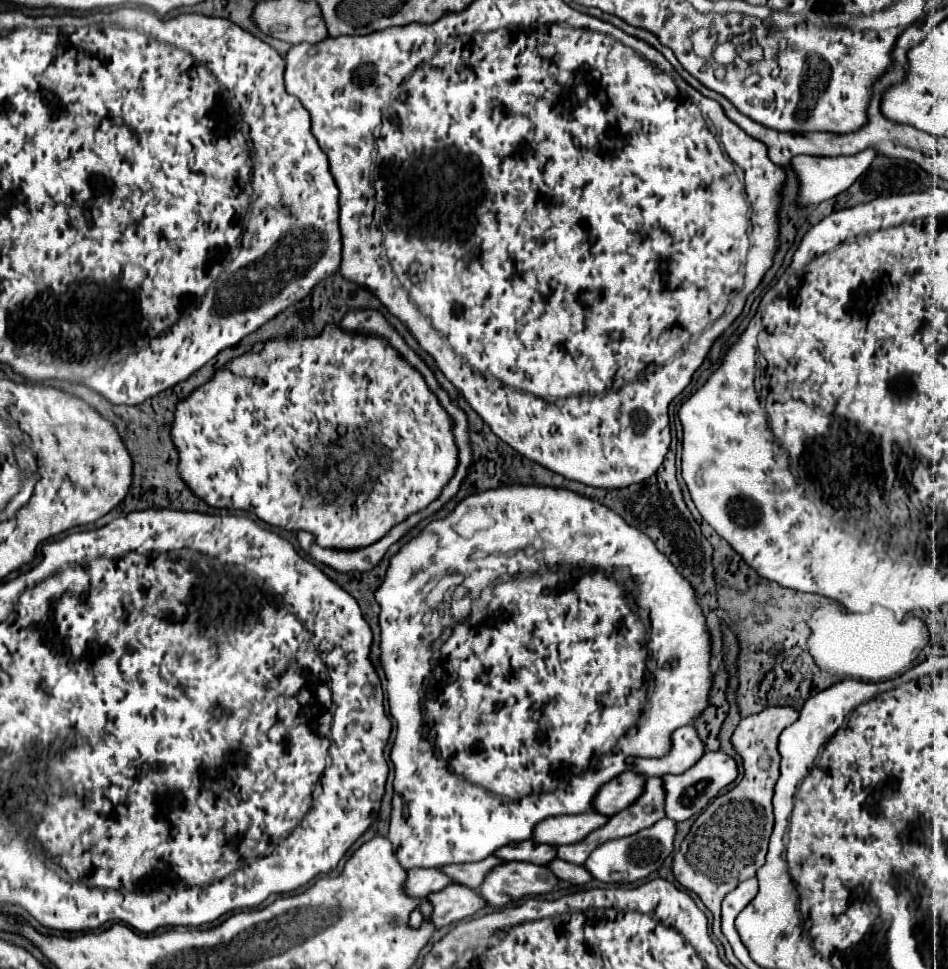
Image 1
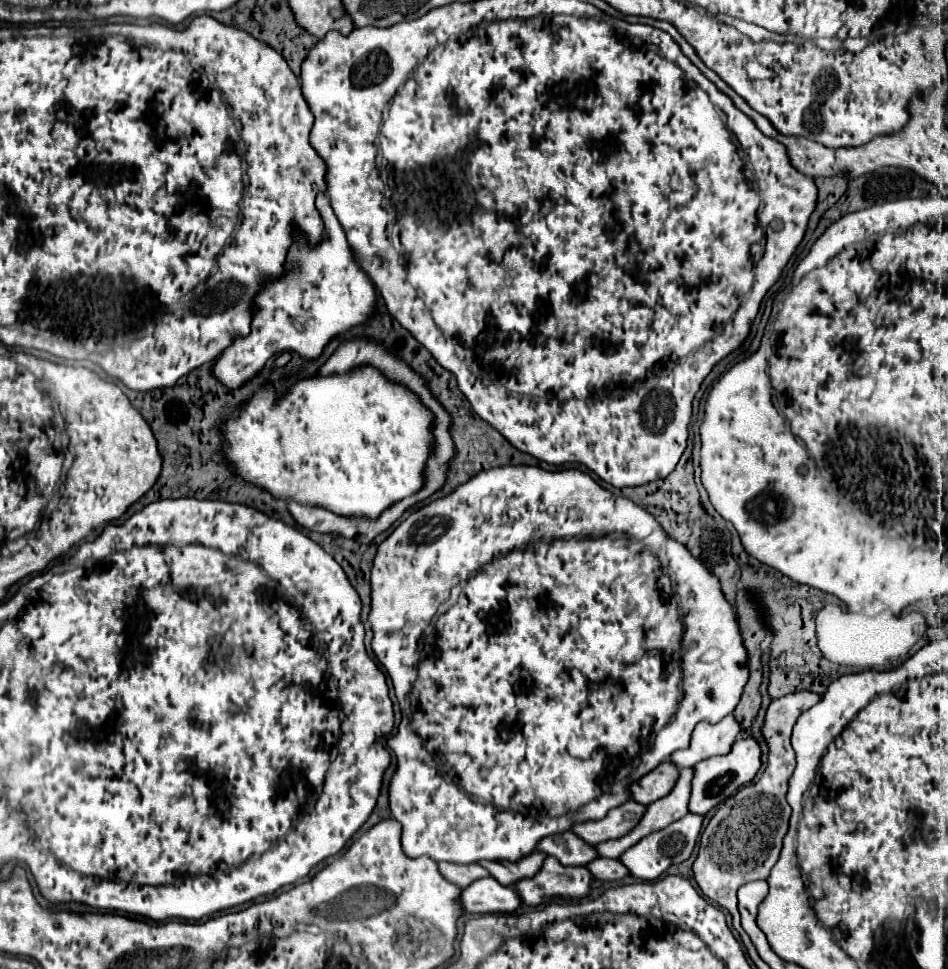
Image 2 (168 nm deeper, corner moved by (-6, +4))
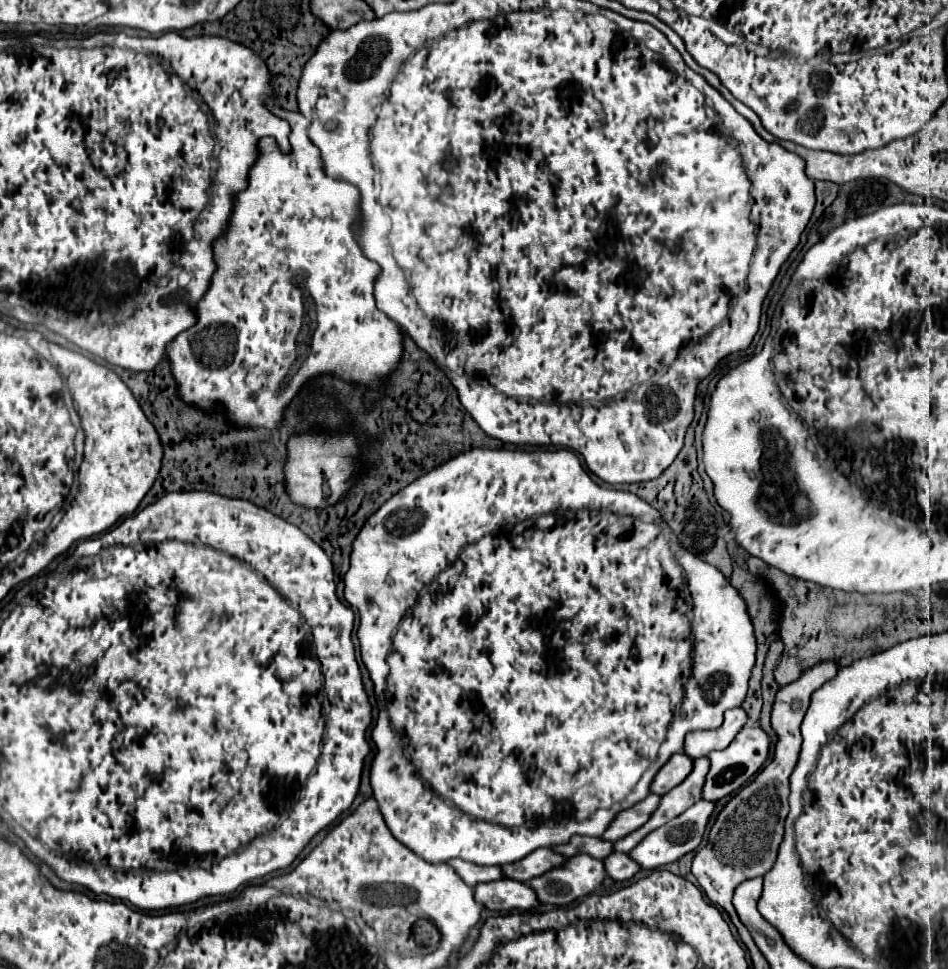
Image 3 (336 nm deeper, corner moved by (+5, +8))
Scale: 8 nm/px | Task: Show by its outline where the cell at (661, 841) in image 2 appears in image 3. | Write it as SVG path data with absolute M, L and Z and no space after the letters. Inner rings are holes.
M699 800L697 804L693 804L691 808L687 808L681 816L673 818L671 822L667 822L665 826L653 830L651 834L647 834L643 838L643 842L639 842L631 852L629 852L629 858L635 860L641 870L653 870L653 868L659 868L663 864L669 864L669 862L675 862L679 860L681 856L685 856L687 852L695 850L701 840L703 840L703 832L705 832L705 826L707 826L707 820L709 820L709 814L713 812L713 806L711 802L705 802L705 800Z

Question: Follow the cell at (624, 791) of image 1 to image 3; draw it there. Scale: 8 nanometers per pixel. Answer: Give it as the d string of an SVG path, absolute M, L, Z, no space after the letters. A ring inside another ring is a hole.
M673 754L667 764L655 774L653 782L651 782L651 794L665 794L669 792L671 788L675 788L677 784L681 784L687 774L691 772L691 758L685 756L685 754Z

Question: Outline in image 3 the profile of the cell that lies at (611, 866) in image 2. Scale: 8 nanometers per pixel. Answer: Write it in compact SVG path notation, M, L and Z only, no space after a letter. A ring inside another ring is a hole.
M609 854L607 858L603 858L605 870L613 880L627 880L631 878L635 872L639 872L639 866L627 856L627 854Z

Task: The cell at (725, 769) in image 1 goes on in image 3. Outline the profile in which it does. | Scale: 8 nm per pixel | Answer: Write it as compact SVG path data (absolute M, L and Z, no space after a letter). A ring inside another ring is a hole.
M747 724L735 736L735 740L731 742L729 748L719 750L719 752L711 752L707 756L709 758L709 772L705 776L701 798L703 800L709 800L709 802L715 802L715 800L721 800L721 798L737 792L763 766L763 762L767 760L767 754L769 754L769 738L767 738L767 734L759 726L749 726Z

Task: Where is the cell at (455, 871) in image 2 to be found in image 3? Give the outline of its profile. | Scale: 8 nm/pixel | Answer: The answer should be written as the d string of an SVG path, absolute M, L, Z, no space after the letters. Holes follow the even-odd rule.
M453 858L447 864L461 876L461 880L469 882L469 886L475 886L479 882L491 882L491 880L503 878L499 866L477 866L473 862L465 862L461 858Z

